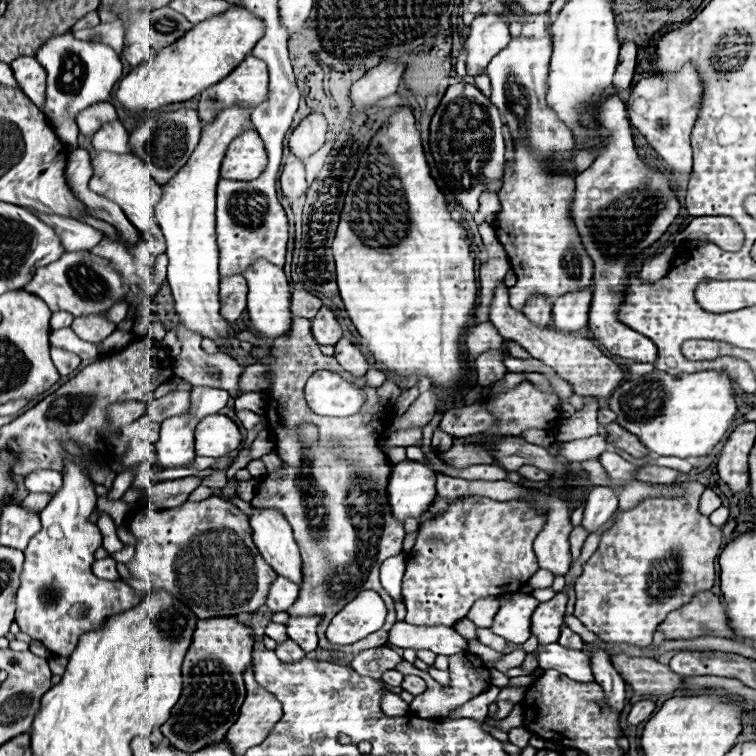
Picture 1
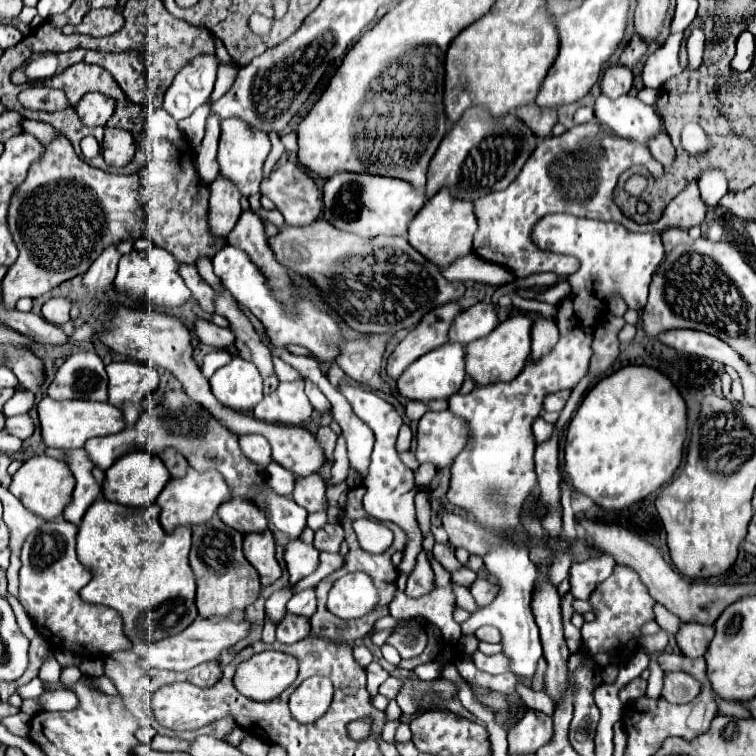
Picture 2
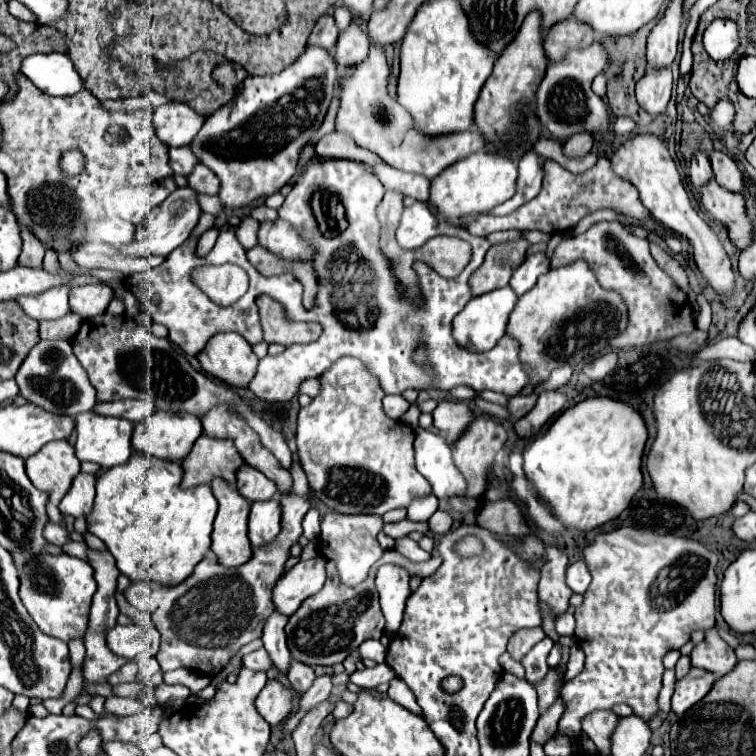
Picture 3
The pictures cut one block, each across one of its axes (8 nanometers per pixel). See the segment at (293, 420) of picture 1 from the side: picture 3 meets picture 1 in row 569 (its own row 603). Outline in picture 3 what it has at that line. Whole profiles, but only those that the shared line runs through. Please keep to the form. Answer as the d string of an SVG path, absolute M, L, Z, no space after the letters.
M386 550L384 556L370 568L368 578L354 588L346 588L338 578L336 566L332 566L328 562L326 564L328 580L322 586L322 590L316 592L316 596L310 596L308 600L304 600L304 604L288 618L286 636L288 636L288 648L292 652L292 658L302 664L308 664L308 666L334 666L334 664L342 662L346 656L354 654L364 640L368 640L368 638L380 640L384 636L384 616L382 616L380 602L378 602L378 590L374 584L376 570L382 564L396 564L396 566L406 568L410 576L426 578L436 572L440 562L442 560L438 554L434 554L428 562L416 564L416 562L410 562L408 558L404 558L396 550Z

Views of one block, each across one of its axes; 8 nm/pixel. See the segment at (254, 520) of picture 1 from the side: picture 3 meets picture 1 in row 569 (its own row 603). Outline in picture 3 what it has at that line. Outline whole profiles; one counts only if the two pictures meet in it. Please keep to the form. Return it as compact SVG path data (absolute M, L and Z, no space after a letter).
M322 556L312 560L300 560L294 568L284 572L272 590L274 612L292 616L298 606L312 594L316 594L326 580L326 560Z

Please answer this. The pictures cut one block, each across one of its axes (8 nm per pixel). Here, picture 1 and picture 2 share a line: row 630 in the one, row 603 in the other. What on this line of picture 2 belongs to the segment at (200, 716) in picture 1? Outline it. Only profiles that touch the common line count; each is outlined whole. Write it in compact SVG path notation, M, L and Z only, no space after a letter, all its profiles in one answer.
M218 516L208 524L192 526L190 566L196 576L196 608L202 618L228 616L236 608L244 610L260 594L258 572L242 554L242 534L226 526Z

